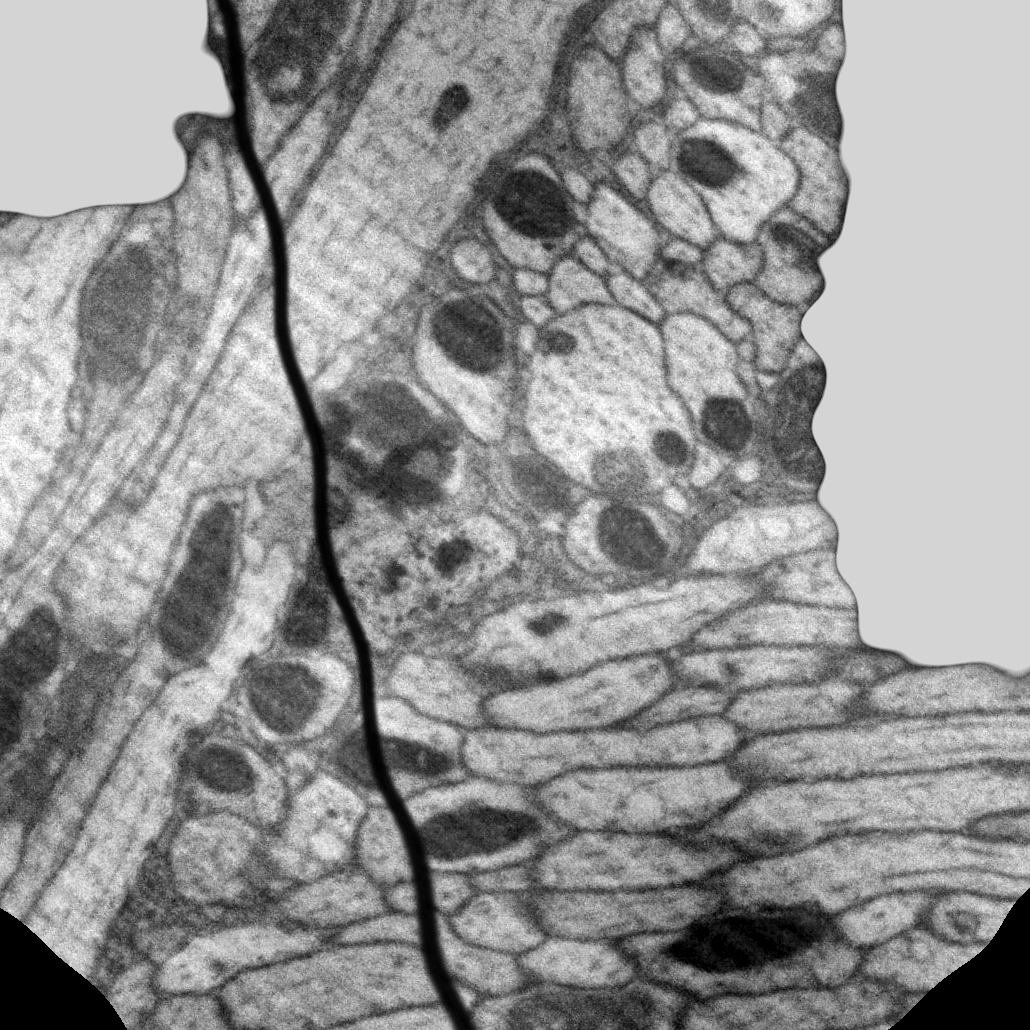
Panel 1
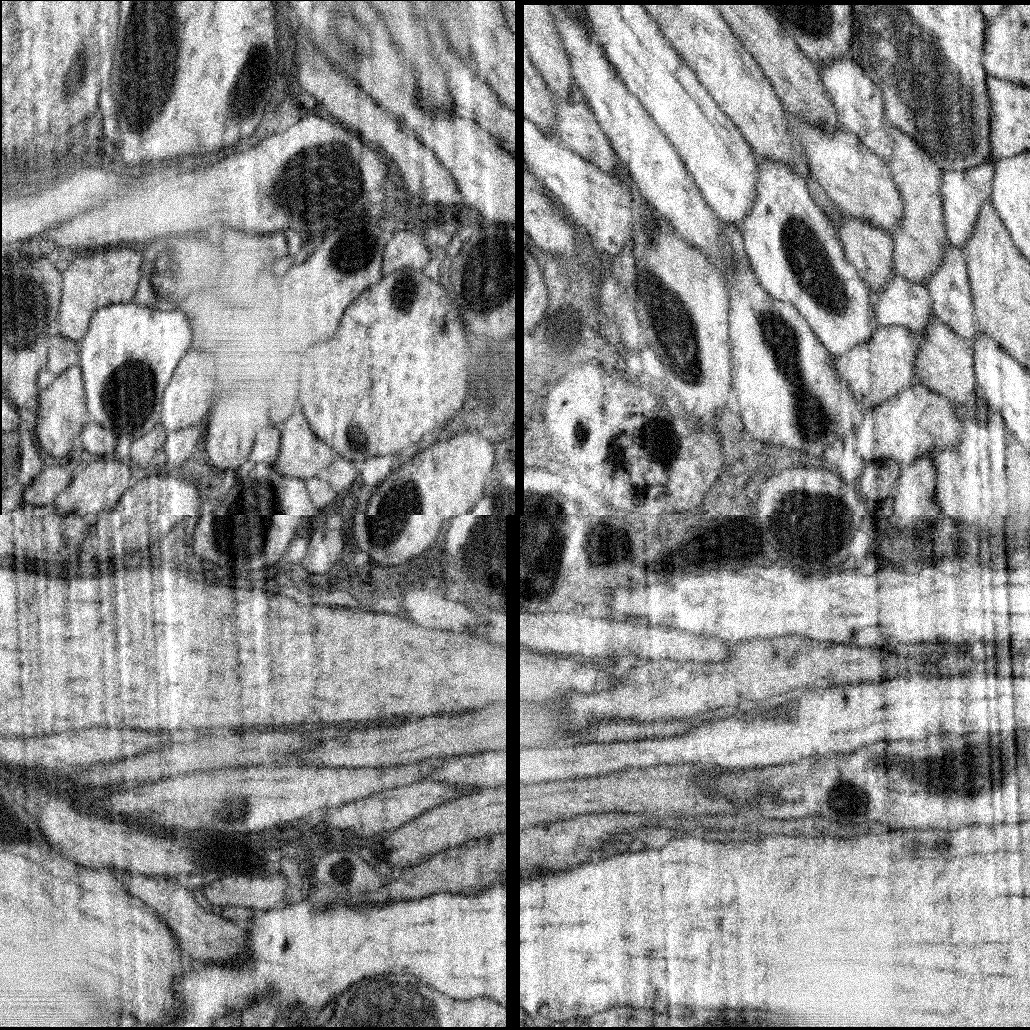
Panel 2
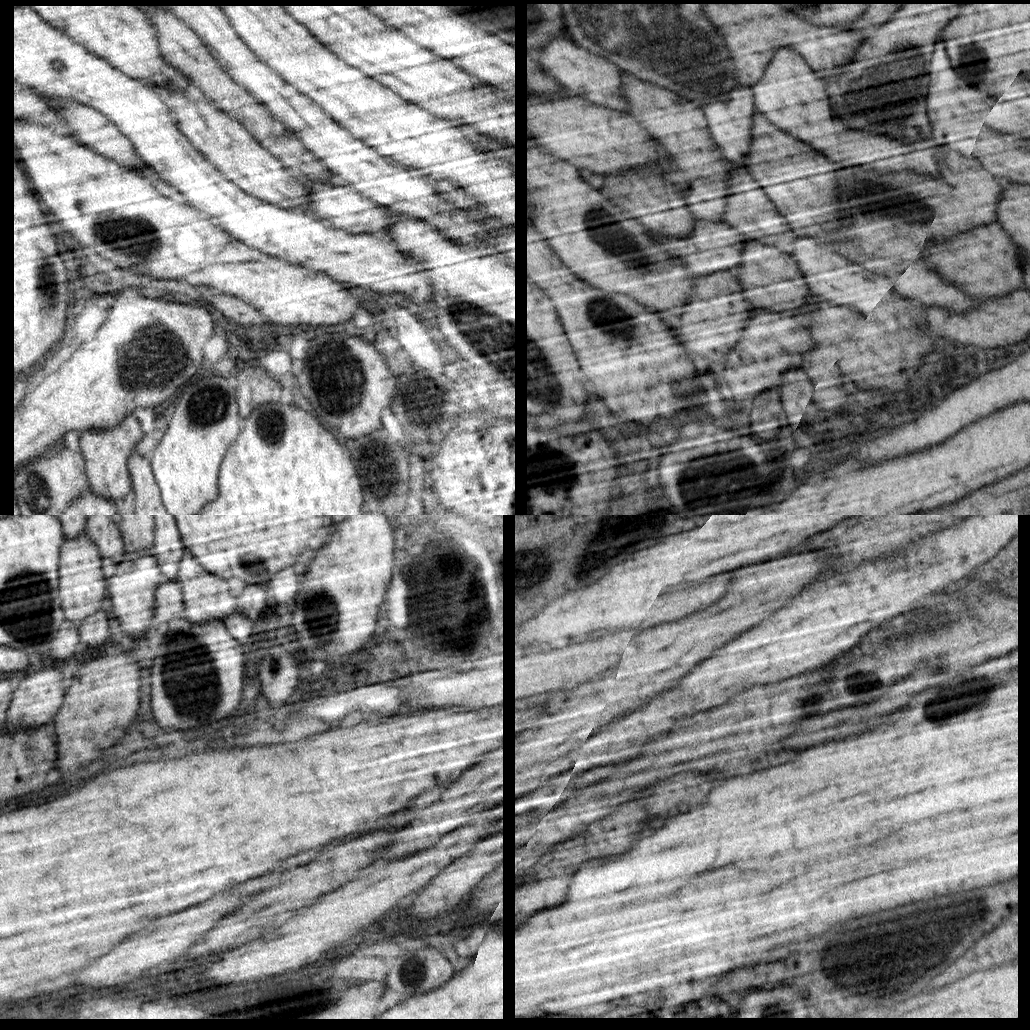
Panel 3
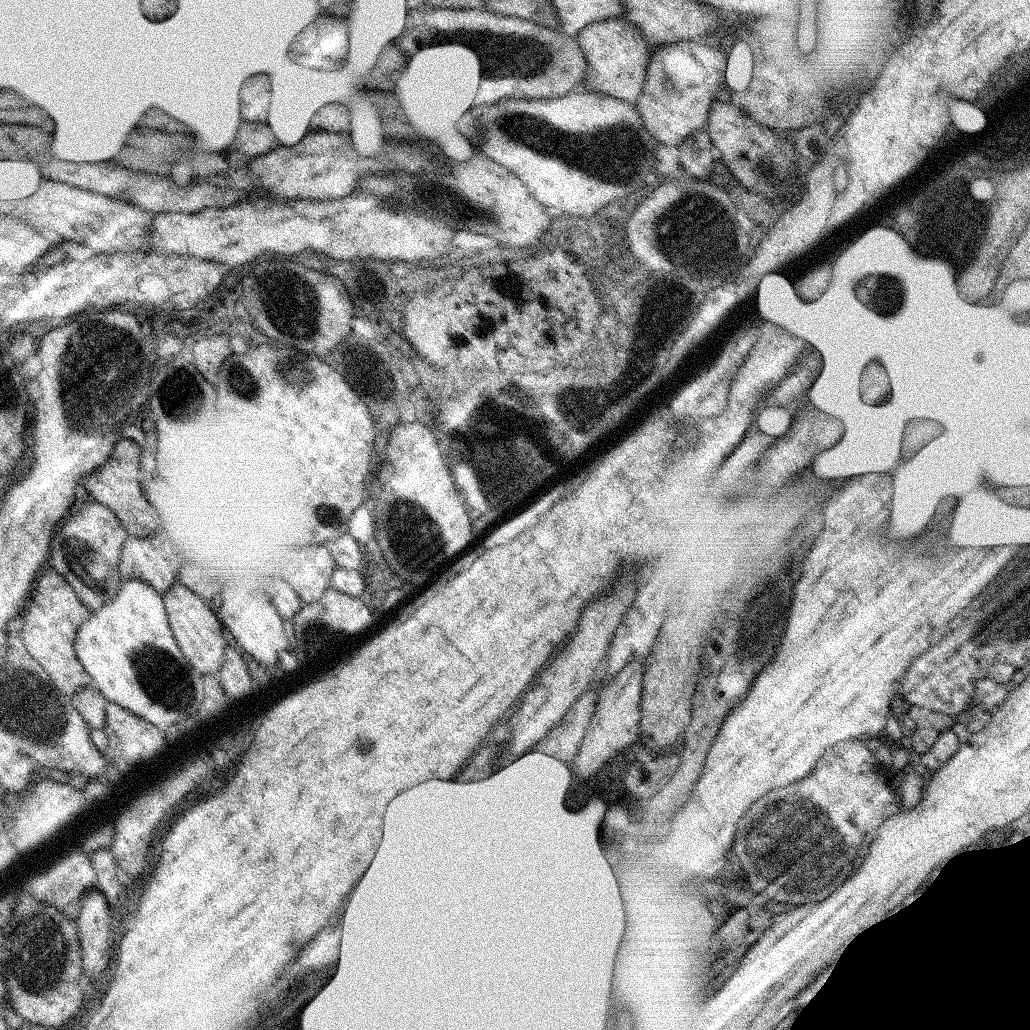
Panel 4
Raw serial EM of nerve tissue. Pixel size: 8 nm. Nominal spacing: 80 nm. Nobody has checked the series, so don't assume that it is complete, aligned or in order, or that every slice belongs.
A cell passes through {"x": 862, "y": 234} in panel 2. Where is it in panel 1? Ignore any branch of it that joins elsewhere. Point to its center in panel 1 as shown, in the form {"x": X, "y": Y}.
{"x": 447, "y": 893}

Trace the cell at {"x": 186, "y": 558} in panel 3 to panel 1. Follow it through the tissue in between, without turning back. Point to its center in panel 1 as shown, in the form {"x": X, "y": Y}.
{"x": 572, "y": 284}

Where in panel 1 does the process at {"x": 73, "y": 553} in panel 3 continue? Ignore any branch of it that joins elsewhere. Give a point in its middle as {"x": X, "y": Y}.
{"x": 680, "y": 209}

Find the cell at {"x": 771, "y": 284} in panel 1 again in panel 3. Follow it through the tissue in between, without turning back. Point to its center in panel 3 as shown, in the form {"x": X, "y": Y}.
{"x": 43, "y": 488}

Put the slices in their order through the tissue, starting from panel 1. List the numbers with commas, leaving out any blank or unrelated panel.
1, 4, 2, 3

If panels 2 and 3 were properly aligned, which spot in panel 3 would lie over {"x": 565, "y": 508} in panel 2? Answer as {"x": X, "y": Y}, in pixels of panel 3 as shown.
{"x": 466, "y": 552}

